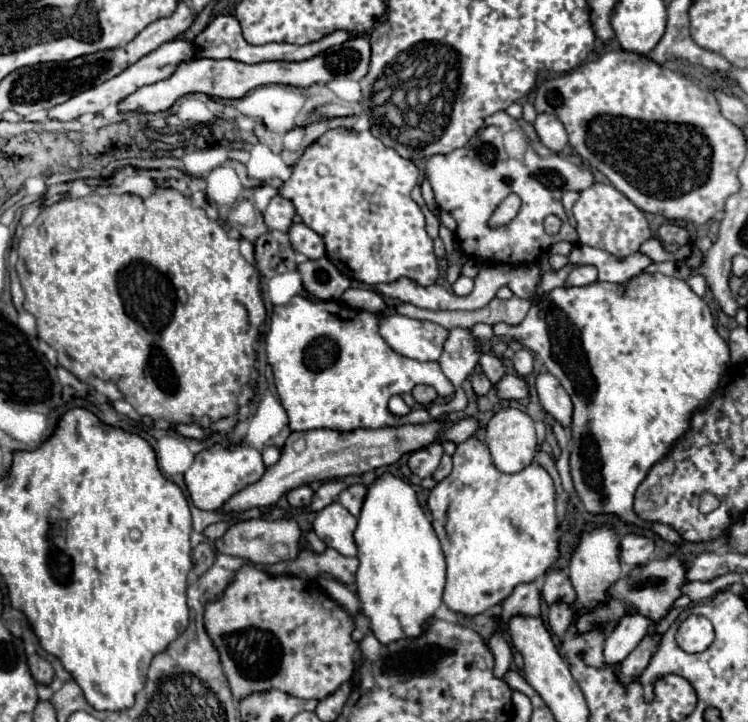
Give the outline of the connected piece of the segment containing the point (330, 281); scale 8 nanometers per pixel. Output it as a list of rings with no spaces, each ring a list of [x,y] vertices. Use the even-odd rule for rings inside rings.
[[[326,256],[298,264],[298,272],[302,276],[304,290],[316,300],[336,302],[350,288],[350,280],[342,276]]]

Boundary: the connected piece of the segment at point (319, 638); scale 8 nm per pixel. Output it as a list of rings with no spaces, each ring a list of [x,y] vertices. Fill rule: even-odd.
[[[244,564],[234,572],[232,582],[224,588],[220,598],[206,602],[204,628],[220,654],[222,672],[236,702],[250,694],[270,690],[282,690],[304,700],[324,700],[344,682],[350,682],[354,672],[356,644],[350,638],[354,620],[338,602],[326,596],[314,580],[302,580],[296,576],[272,576],[264,570],[258,570],[256,566]]]

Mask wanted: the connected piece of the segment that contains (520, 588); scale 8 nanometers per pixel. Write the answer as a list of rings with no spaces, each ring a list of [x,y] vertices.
[[[534,582],[518,584],[514,592],[502,602],[502,618],[508,620],[514,614],[538,616],[540,614],[540,590]]]

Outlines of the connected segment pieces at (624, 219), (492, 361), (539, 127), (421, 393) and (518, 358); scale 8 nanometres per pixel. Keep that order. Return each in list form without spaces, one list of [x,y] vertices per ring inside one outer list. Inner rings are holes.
[[[594,182],[590,188],[580,192],[578,202],[572,208],[572,214],[576,218],[576,232],[578,232],[578,244],[586,244],[598,250],[606,250],[614,256],[630,256],[638,252],[638,248],[654,236],[654,232],[648,226],[648,220],[644,212],[632,204],[620,190],[616,190],[612,184]]]
[[[482,354],[480,358],[480,366],[482,366],[482,372],[490,378],[492,384],[496,384],[502,376],[504,376],[504,366],[502,366],[502,360],[492,356],[492,354]]]
[[[540,114],[534,122],[534,128],[538,132],[540,142],[550,148],[552,152],[562,152],[568,144],[568,136],[564,126],[560,126],[560,122],[556,122],[556,118],[552,118],[550,114]]]
[[[416,386],[414,390],[412,390],[412,396],[414,396],[414,400],[418,402],[418,404],[422,404],[422,406],[428,406],[428,404],[432,404],[434,400],[436,400],[436,390],[434,388],[430,388],[430,386]]]
[[[522,348],[514,354],[514,368],[520,376],[526,376],[532,372],[532,366],[534,366],[534,360],[532,360],[532,352],[528,348]]]

